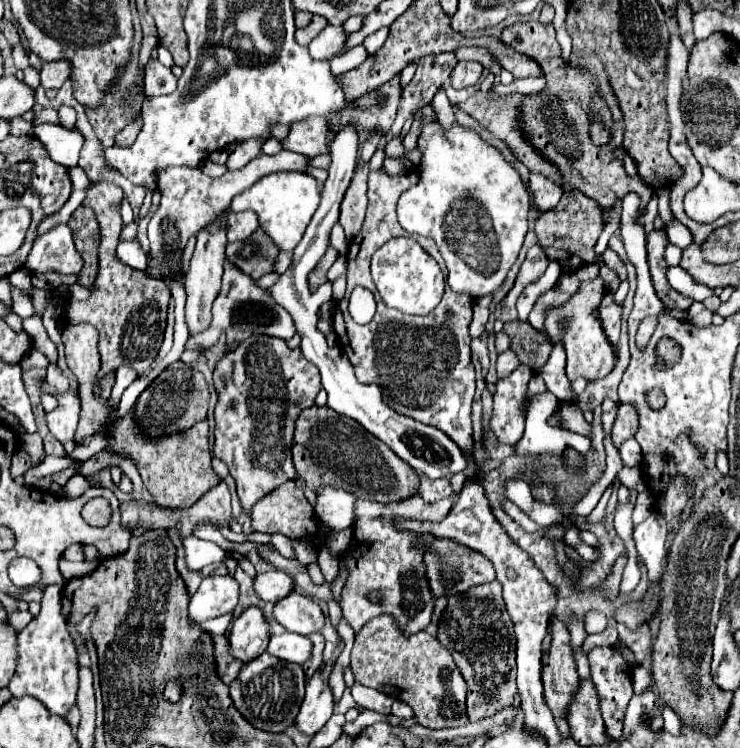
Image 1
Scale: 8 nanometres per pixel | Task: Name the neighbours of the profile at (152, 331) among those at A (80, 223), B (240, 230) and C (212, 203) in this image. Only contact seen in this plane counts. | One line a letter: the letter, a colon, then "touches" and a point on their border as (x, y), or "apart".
A: touches (98, 240)
B: apart
C: touches (155, 277)

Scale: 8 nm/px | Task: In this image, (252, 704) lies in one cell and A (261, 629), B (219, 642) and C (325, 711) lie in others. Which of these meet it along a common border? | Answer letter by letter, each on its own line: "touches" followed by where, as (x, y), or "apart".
A: touches (255, 657)
B: touches (236, 674)
C: touches (301, 703)

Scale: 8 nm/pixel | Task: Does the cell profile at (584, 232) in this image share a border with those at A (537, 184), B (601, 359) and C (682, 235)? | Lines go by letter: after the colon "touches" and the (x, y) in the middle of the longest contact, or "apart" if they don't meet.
A: touches (553, 207)
B: touches (603, 282)
C: apart

